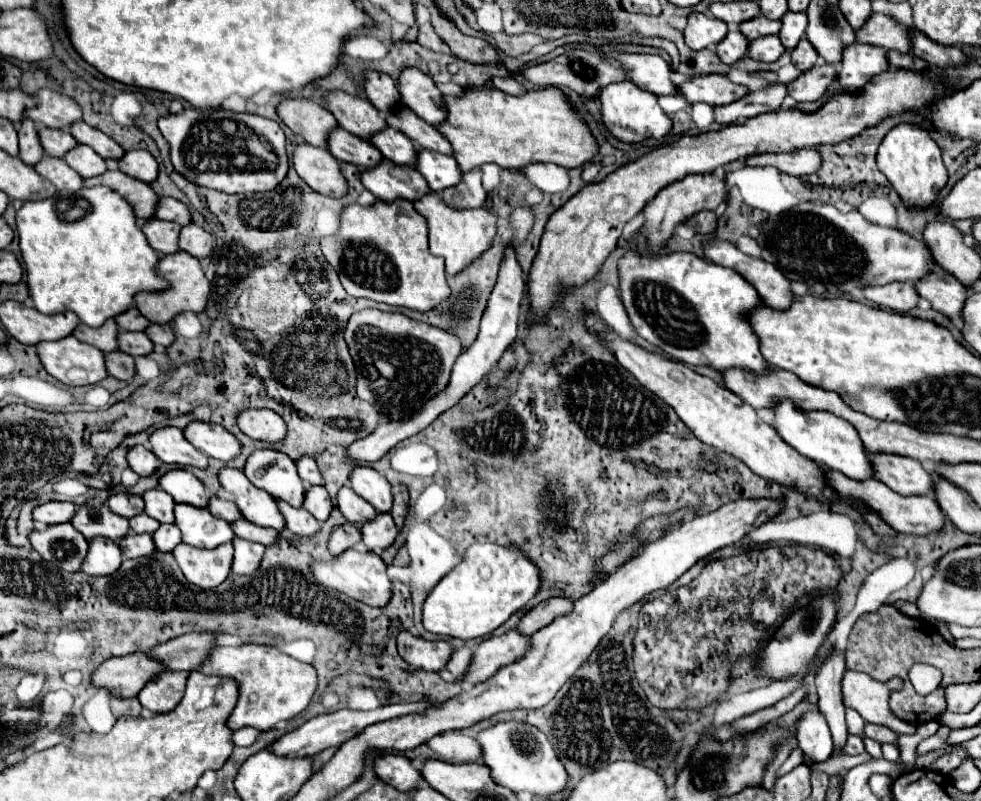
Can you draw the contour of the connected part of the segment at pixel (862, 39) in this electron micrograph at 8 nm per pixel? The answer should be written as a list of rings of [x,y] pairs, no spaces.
[[[872,13],[866,25],[860,31],[856,31],[858,43],[884,47],[888,51],[894,49],[900,53],[910,53],[910,37],[912,29],[908,25],[902,25],[896,19],[882,13]]]

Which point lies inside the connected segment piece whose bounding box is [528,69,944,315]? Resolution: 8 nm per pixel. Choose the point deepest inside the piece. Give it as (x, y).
(580, 235)

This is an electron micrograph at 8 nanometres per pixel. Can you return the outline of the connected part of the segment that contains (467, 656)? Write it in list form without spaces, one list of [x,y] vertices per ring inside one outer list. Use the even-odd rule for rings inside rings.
[[[468,647],[454,649],[450,661],[446,663],[444,669],[438,671],[438,675],[440,675],[444,681],[452,681],[452,683],[454,683],[454,681],[458,681],[458,679],[464,675],[464,671],[466,671],[468,665],[470,665],[470,659],[472,659],[472,651],[470,651]]]

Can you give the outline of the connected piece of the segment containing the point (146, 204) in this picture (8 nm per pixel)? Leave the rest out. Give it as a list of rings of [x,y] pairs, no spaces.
[[[108,169],[106,173],[84,181],[84,187],[94,187],[94,185],[106,185],[106,187],[118,191],[122,197],[126,197],[132,203],[134,213],[140,221],[148,221],[156,213],[158,195],[152,191],[152,187],[144,181],[124,175],[118,169]]]

